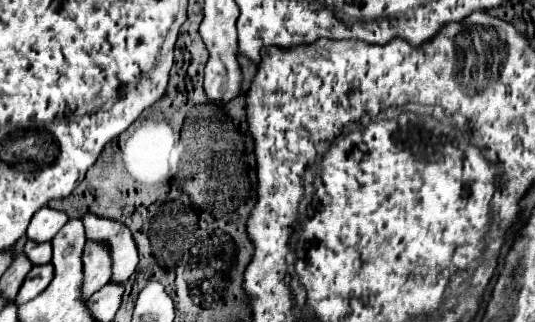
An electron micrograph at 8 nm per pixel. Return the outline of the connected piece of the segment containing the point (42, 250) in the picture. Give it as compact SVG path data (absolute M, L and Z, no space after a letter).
M26 241L24 245L24 253L30 257L30 261L34 265L44 265L52 259L52 243L40 243L36 245L36 241Z

